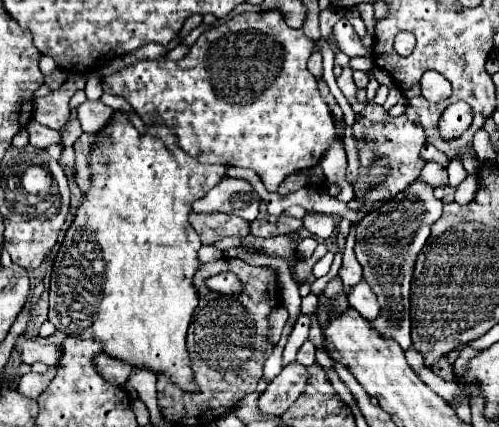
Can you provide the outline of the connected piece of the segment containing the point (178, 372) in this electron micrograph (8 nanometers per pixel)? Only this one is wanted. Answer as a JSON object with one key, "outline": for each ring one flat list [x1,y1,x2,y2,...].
{"outline":[[116,111,110,125,98,131,96,137,98,143,90,151,92,187,88,197,82,199,76,219,54,259,48,321,64,335,100,341,106,355,126,361,132,371,148,369,152,373,164,373,176,387,194,393,198,385,194,383,190,355,186,351,186,329,198,305,192,277,200,267,198,249,202,243,188,223,188,215,192,203,224,179,226,167,202,165,178,145,172,151,162,139,150,133,138,133,124,111]]}

